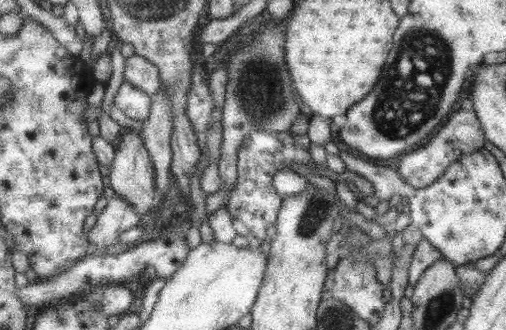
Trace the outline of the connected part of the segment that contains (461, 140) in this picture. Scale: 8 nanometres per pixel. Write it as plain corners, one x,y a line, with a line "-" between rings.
459,108
448,114
445,124
425,146
401,155
402,159
397,165
396,172
407,185
421,189
436,181
445,172
445,169
461,155
469,155
481,150
483,140
484,135
475,112
471,109

